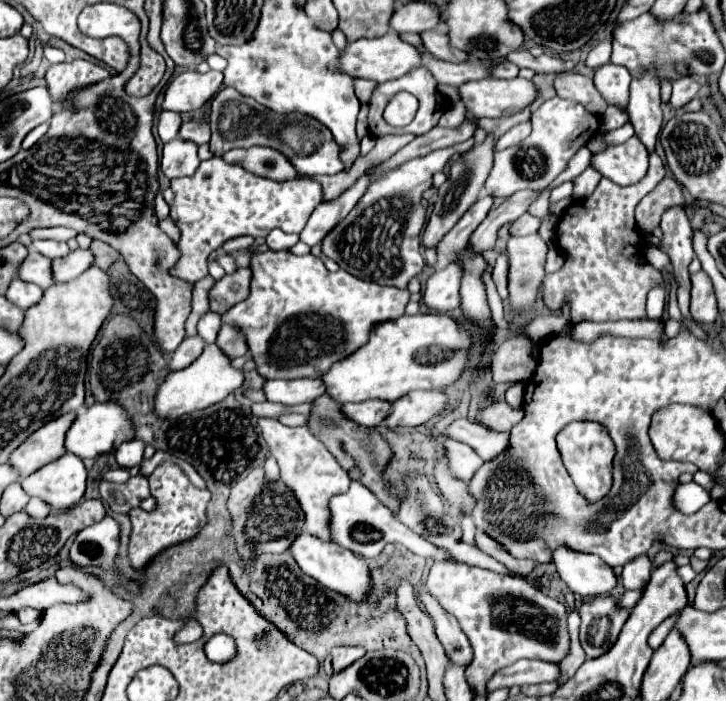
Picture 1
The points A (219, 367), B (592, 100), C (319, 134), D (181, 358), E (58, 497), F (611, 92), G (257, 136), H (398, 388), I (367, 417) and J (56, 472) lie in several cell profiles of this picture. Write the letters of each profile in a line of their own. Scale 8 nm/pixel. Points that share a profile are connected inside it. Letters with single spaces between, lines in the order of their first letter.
A
B
C G
D
E J
F
H
I

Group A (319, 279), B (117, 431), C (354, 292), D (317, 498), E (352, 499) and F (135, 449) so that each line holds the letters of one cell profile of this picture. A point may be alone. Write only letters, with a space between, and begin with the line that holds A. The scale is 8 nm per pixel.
A C
B
D
E
F

